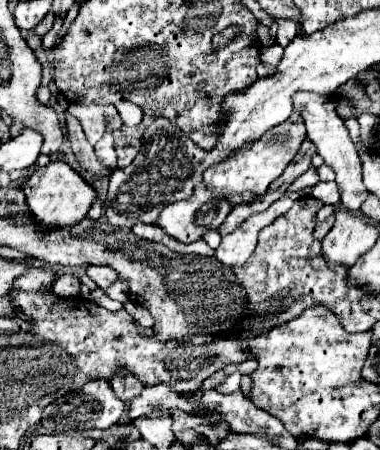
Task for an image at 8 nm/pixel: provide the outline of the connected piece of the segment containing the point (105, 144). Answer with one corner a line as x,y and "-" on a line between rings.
112,132
105,134
105,136
95,144
95,154
97,154
97,158
99,158
105,166
117,168
117,164
115,164
115,148

